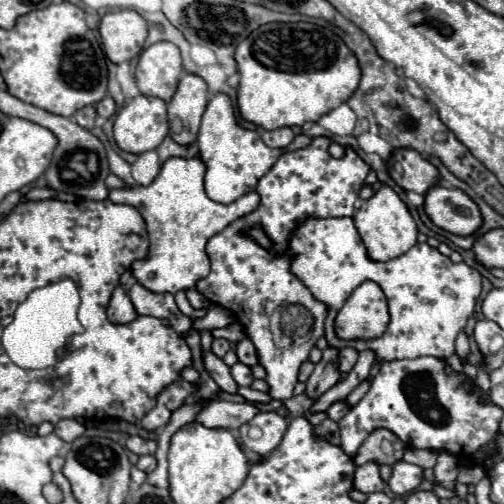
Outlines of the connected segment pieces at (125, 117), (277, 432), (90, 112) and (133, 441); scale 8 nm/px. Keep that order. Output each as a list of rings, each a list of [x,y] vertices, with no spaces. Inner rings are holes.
[[[135,96],[117,114],[113,124],[115,144],[131,154],[155,150],[169,134],[167,104],[153,96]]]
[[[259,412],[251,422],[243,424],[239,432],[247,450],[267,456],[281,444],[283,432],[287,432],[287,420],[277,412]]]
[[[87,106],[87,108],[81,108],[79,112],[75,112],[75,122],[81,128],[91,130],[93,128],[93,120],[95,120],[95,108],[93,106]]]
[[[129,436],[127,448],[139,456],[143,454],[155,454],[157,452],[157,440],[145,440],[141,436]]]

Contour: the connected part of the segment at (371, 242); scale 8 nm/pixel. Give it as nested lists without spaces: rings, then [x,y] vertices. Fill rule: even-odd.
[[[381,186],[369,200],[361,202],[357,214],[353,216],[355,228],[367,248],[367,254],[375,262],[389,262],[391,258],[401,256],[417,242],[417,226],[411,218],[405,202],[389,186]]]

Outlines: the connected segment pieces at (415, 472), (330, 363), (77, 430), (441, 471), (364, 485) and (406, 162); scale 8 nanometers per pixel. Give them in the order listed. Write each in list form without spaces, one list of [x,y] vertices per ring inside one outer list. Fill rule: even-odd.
[[[401,460],[393,466],[393,472],[391,472],[391,478],[389,478],[387,484],[389,484],[393,494],[405,496],[407,492],[417,490],[421,480],[423,480],[423,470],[415,464],[409,464],[409,462]]]
[[[325,348],[321,362],[315,366],[313,374],[307,380],[307,396],[311,400],[317,400],[321,394],[325,394],[331,386],[335,386],[341,378],[337,370],[337,350],[335,348]]]
[[[61,420],[55,424],[55,434],[65,442],[73,442],[75,438],[85,434],[85,426],[75,420]]]
[[[441,452],[439,458],[437,458],[437,464],[435,464],[433,472],[435,472],[435,480],[437,480],[443,488],[455,490],[457,474],[459,474],[459,460],[457,460],[457,456],[447,454],[447,452]]]
[[[367,462],[359,466],[353,474],[353,488],[365,494],[381,492],[383,490],[383,480],[379,478],[379,466],[375,462]]]
[[[401,148],[399,154],[401,154],[401,168],[403,168],[399,186],[405,190],[413,190],[417,194],[425,194],[429,186],[437,182],[439,176],[437,168],[411,148]]]

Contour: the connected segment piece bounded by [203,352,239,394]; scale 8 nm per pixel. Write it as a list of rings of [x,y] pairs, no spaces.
[[[207,352],[207,354],[203,356],[203,364],[205,364],[205,370],[209,372],[209,376],[217,382],[217,386],[219,386],[223,392],[237,394],[239,386],[237,386],[237,382],[231,378],[231,372],[229,372],[229,368],[225,366],[223,360],[219,360],[215,354]]]

